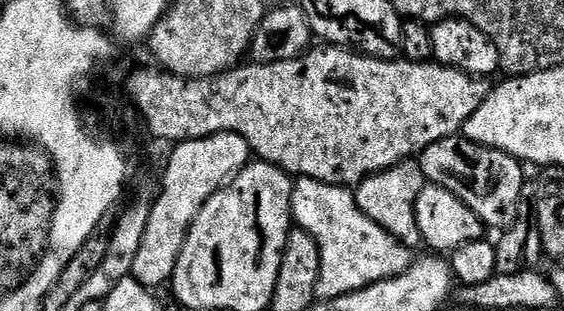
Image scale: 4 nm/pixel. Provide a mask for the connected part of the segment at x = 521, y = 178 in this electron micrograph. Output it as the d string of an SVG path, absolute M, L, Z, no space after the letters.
M455 134L440 142L432 142L432 146L420 154L420 163L429 183L439 184L460 197L480 217L487 229L505 230L520 219L518 203L522 200L526 176L522 173L523 161L517 160L512 154L502 152L499 148L474 144L465 135Z

